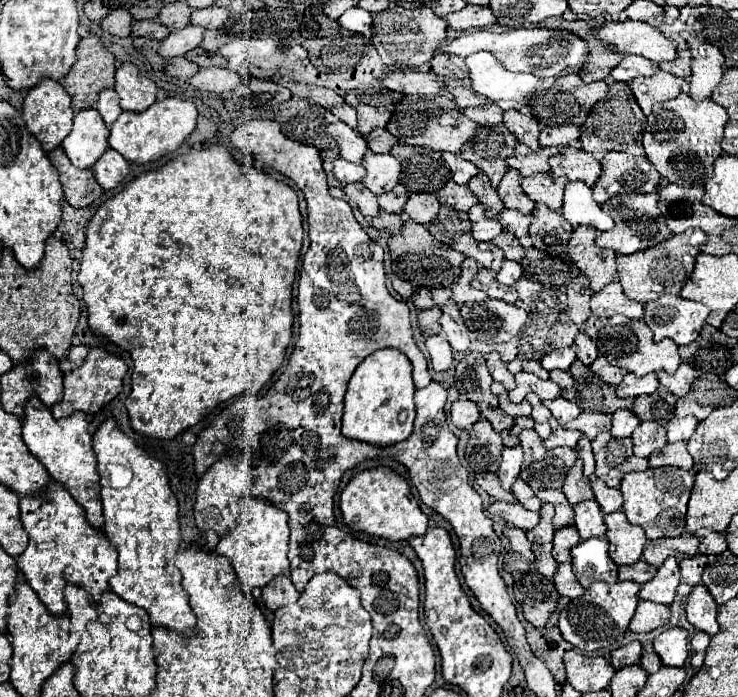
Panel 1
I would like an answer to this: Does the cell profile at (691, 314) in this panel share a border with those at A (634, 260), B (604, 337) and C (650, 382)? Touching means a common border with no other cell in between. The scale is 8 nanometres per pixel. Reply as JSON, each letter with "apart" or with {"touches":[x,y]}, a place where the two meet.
{"A":{"touches":[659,296]},"B":{"touches":[653,337]},"C":"apart"}

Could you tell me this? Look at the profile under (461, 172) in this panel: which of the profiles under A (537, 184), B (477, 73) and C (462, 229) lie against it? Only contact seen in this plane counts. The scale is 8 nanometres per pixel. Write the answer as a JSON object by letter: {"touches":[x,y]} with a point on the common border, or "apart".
{"A":"apart","B":"apart","C":"apart"}

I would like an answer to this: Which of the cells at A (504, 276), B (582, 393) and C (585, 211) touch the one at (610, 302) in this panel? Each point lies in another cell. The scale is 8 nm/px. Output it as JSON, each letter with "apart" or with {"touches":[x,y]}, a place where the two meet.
{"A":"apart","B":"apart","C":"apart"}

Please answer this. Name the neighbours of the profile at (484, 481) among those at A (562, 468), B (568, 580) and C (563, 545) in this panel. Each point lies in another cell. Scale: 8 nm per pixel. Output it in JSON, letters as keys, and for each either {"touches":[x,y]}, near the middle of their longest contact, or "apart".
{"A":"apart","B":"apart","C":"apart"}

